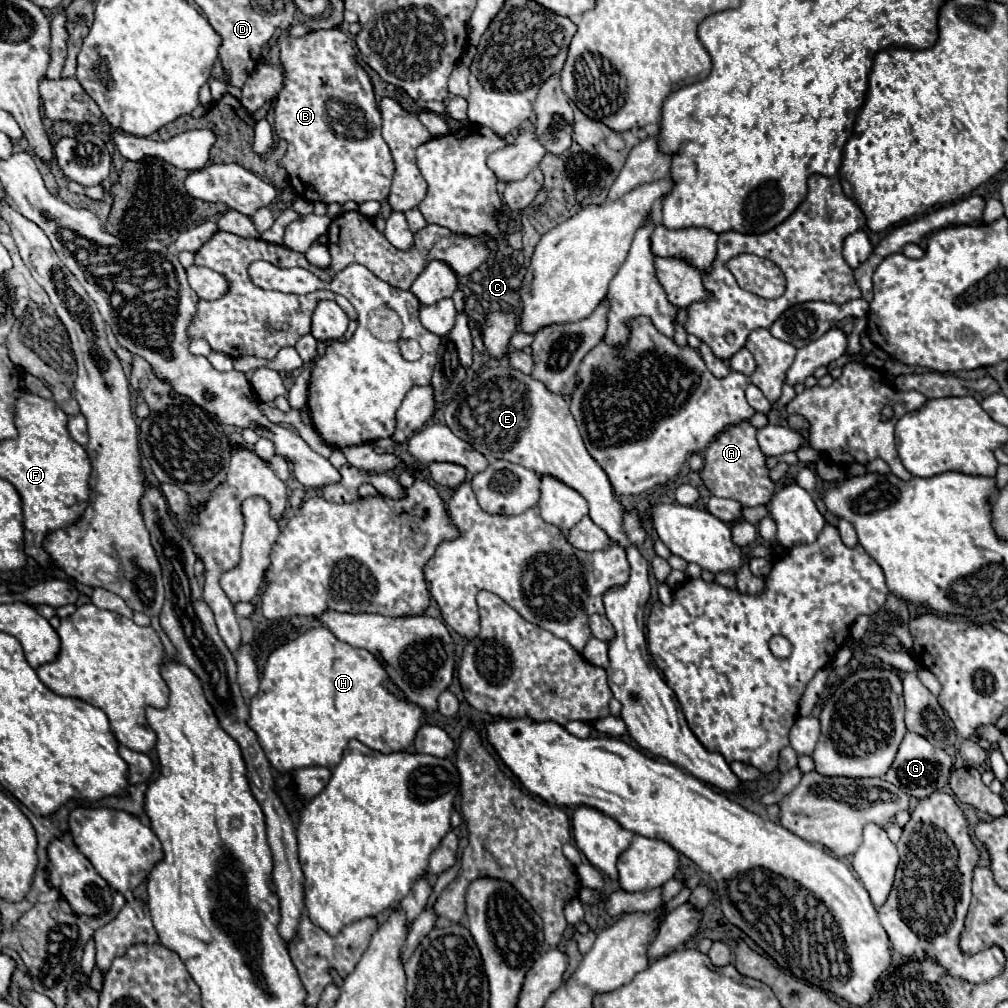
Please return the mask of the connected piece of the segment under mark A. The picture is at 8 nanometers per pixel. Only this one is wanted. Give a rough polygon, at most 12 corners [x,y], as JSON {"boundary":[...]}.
{"boundary":[[749,422],[707,446],[713,496],[769,504],[775,484]]}

